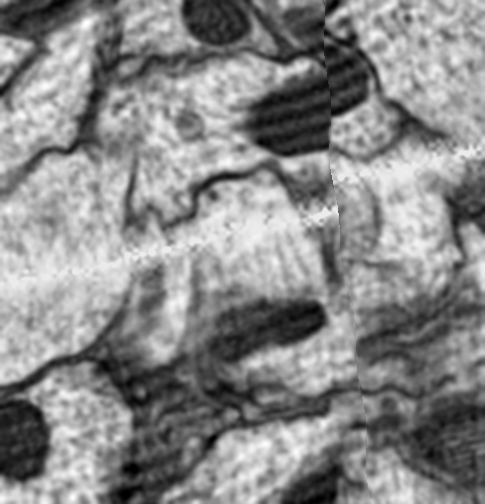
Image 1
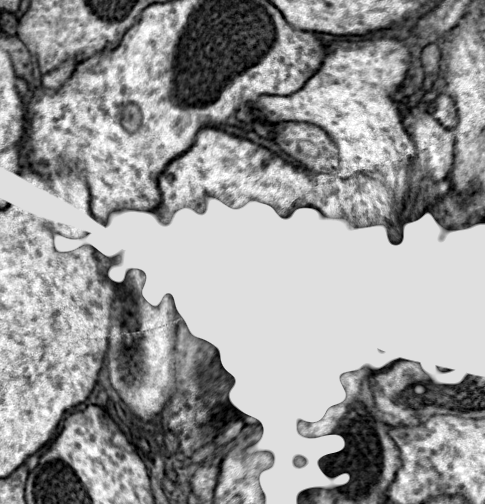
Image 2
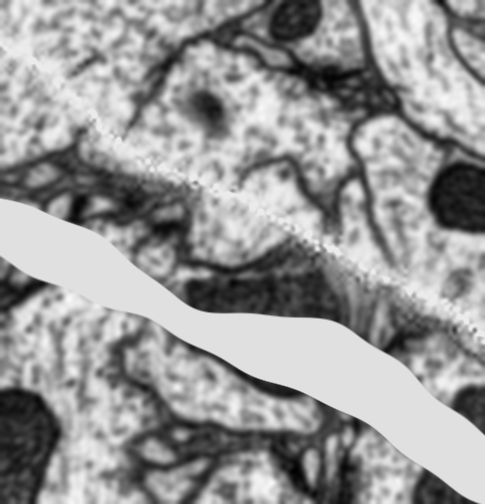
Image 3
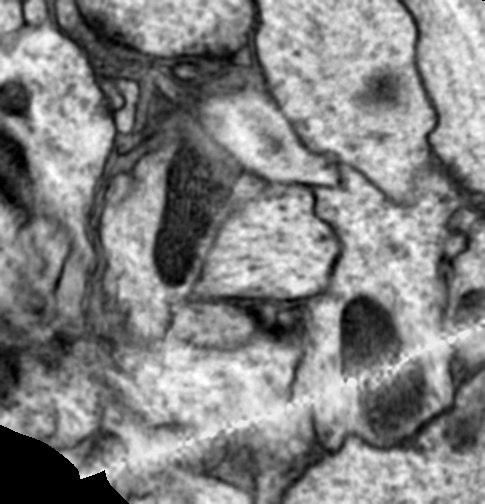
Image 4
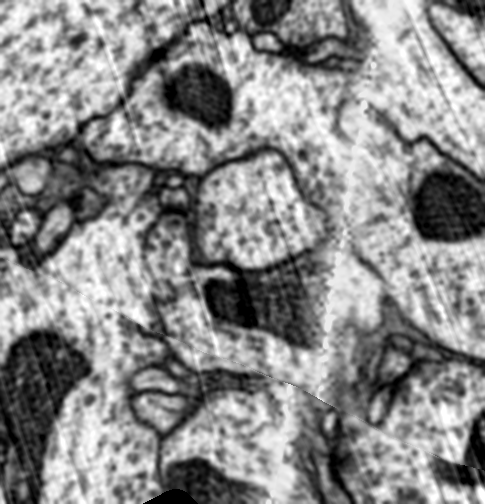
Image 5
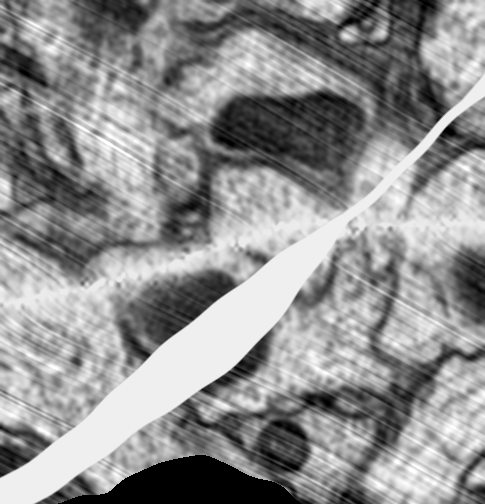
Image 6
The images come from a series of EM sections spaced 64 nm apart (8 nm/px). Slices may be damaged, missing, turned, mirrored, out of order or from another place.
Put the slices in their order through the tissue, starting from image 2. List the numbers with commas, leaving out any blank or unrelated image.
2, 1, 4, 6, 5, 3

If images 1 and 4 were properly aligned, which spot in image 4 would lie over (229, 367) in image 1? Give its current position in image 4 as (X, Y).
(162, 168)

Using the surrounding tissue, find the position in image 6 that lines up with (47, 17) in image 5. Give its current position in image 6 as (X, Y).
(45, 375)

